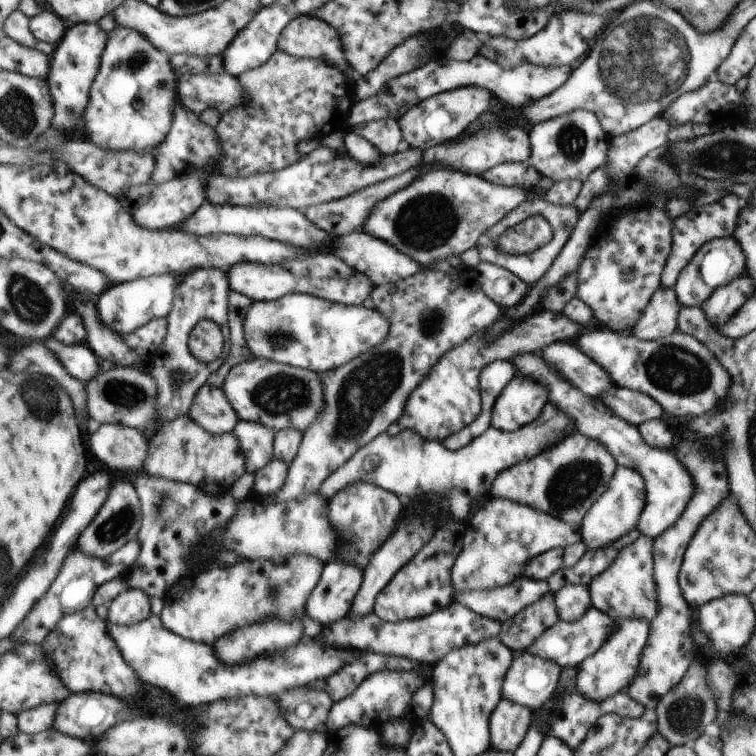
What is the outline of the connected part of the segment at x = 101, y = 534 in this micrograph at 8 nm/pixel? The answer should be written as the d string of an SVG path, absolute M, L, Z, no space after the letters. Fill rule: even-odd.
M119 477L110 490L110 498L106 506L90 524L90 528L86 528L78 546L80 546L80 551L90 556L110 558L129 542L136 540L142 532L142 526L144 526L144 506L142 506L141 493L138 492L137 485Z

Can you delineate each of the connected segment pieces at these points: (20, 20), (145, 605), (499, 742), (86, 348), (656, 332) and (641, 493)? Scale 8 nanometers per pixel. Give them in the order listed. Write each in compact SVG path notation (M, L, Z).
M18 9L10 16L6 23L8 36L14 38L14 40L18 40L24 46L41 50L52 58L56 52L57 45L42 41L34 34L32 30L32 19L26 16L22 10Z
M129 588L109 605L109 622L132 626L148 620L151 615L150 594L138 588Z
M502 698L492 714L490 744L500 752L514 752L530 730L533 711L522 704Z
M56 337L49 339L46 343L58 354L58 358L74 378L89 383L100 374L102 358L98 358L97 352L88 344L62 344L62 340Z
M661 285L650 299L649 306L631 334L640 340L653 341L670 336L677 331L681 312L680 298L673 288Z
M617 466L616 474L610 479L605 494L590 508L580 524L582 542L584 542L586 550L608 547L608 544L612 544L630 531L636 530L642 511L645 510L646 499L645 480L640 472L625 466Z

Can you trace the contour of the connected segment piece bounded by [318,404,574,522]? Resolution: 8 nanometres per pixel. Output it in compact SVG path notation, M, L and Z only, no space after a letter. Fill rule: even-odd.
M552 404L550 408L546 408L546 416L542 416L542 420L538 420L538 424L530 424L530 428L522 428L522 432L512 432L512 434L506 434L506 432L500 432L500 430L494 430L494 427L490 427L490 432L485 432L486 436L482 434L480 438L476 438L466 447L460 448L460 450L453 450L446 448L443 441L439 440L423 440L421 436L413 430L405 430L400 432L398 436L388 436L386 433L377 436L372 443L366 444L364 448L361 448L344 467L337 468L328 479L322 483L321 490L318 492L322 498L326 498L326 502L332 500L332 496L336 496L338 492L342 492L342 488L346 488L348 484L354 484L354 482L368 482L368 484L374 484L378 488L383 488L386 492L393 492L396 496L401 498L402 504L406 506L410 500L414 498L420 498L422 494L429 499L437 501L438 498L445 499L446 504L452 507L449 511L456 520L456 522L467 520L469 515L469 509L472 502L478 497L490 497L492 484L494 480L504 472L508 470L510 466L514 464L520 464L520 462L526 462L528 458L540 454L544 448L560 442L564 436L572 434L574 432L574 426L572 426L572 420L568 416L564 416L562 412L558 412Z

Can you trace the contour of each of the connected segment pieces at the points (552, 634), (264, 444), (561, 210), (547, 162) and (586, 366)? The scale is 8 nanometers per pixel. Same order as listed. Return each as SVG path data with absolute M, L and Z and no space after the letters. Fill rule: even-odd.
M590 605L582 618L573 621L559 620L553 627L546 629L537 642L525 651L540 656L544 660L554 660L554 662L558 662L558 666L561 666L562 669L576 669L586 658L596 654L600 647L610 640L608 636L614 634L616 628L618 628L617 620Z
M239 420L233 432L245 453L246 472L258 472L273 459L275 434L263 424Z
M544 198L523 202L480 236L476 249L482 262L501 266L529 286L536 284L550 270L557 256L572 238L581 212L576 206L560 206Z
M573 110L571 113L539 122L529 132L533 150L528 162L542 177L560 182L580 180L584 182L592 172L602 170L608 160L610 138L602 128L598 117L587 110Z
M554 342L542 352L546 352L546 360L550 360L548 364L554 364L554 368L558 368L558 374L566 382L574 380L578 388L586 388L588 396L602 396L614 385L603 366L598 366L594 360L590 360L575 342Z

